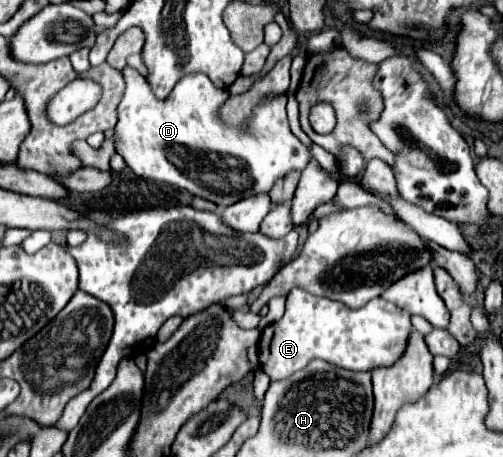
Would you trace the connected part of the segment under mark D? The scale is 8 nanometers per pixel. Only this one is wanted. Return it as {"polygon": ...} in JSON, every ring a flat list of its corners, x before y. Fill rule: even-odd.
{"polygon":[[127,66,123,70,123,76,127,88,119,104,119,122,115,126,115,138,117,152,125,158,127,166,137,176,183,188,193,196,205,198,213,202,219,210,223,210,241,198,259,192,269,192,277,178,289,174,291,170,303,170,311,158,309,150,289,130,285,96,265,98,259,106,253,108,253,114,241,126,229,126,219,116,219,110,227,102,229,92,215,88,205,74,185,74,165,100,159,100,155,98,155,94,151,94,151,86,137,70]]}

